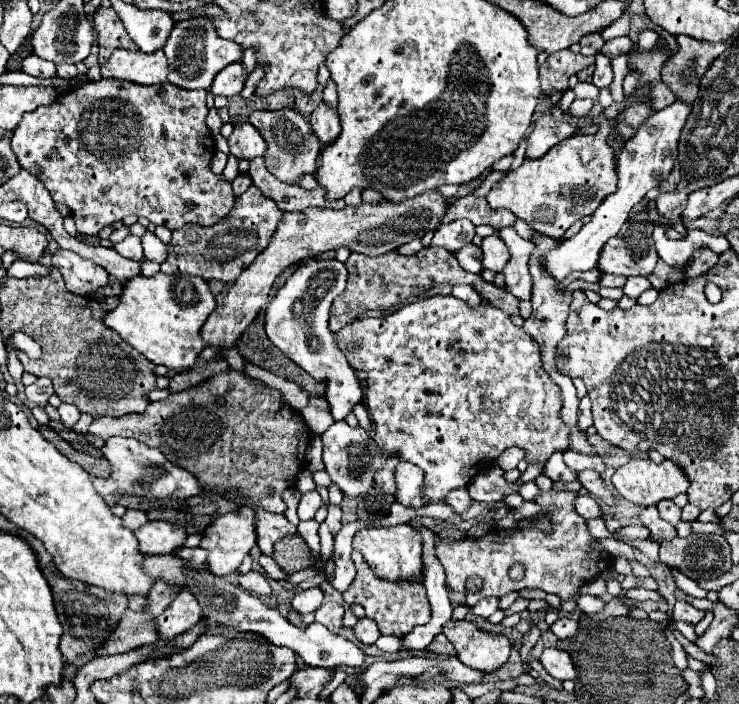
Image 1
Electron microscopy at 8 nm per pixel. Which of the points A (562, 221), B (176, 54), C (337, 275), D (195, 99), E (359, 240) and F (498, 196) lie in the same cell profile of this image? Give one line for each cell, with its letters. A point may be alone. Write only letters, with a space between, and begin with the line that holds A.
A F
B
C
D
E

